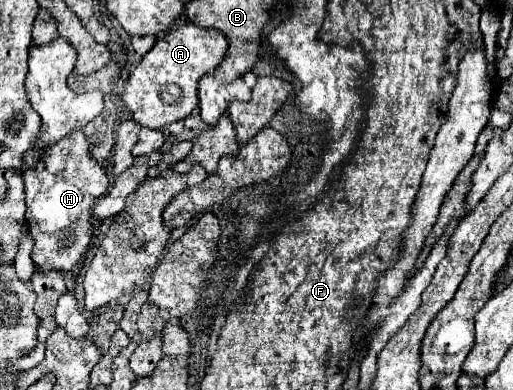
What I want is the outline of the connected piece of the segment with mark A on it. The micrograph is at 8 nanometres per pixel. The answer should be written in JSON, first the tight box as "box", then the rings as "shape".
{"box":[123,23,227,129],"shape":[[[185,23],[167,37],[159,39],[147,55],[143,55],[137,69],[129,75],[125,83],[123,103],[133,113],[133,119],[143,127],[163,129],[173,121],[185,119],[199,103],[197,81],[211,69],[215,69],[227,53],[227,39],[217,29],[197,27],[195,23]]]}

